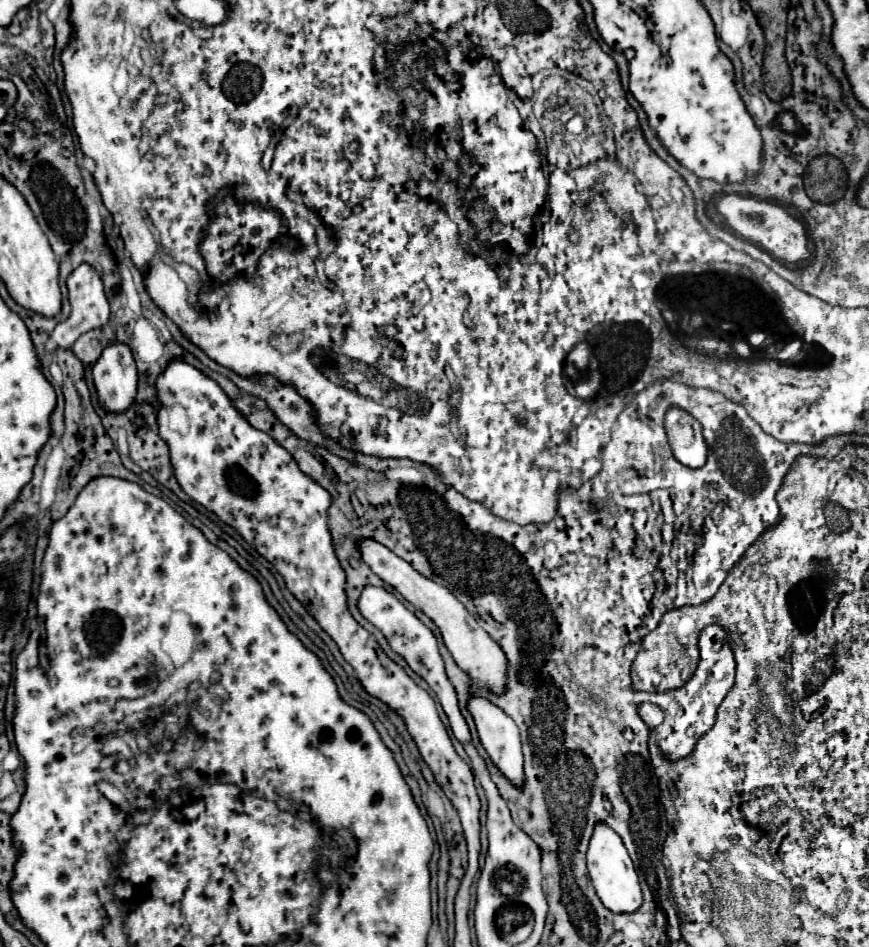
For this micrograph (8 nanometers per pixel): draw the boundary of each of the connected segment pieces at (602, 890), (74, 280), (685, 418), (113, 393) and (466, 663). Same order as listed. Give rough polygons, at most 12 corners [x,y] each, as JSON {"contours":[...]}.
{"contours":[[[596,822],[586,862],[612,912],[640,908],[642,892],[622,838]],[[87,263],[68,276],[72,312],[52,338],[70,348],[100,328],[110,306],[102,278]],[[666,412],[674,456],[688,468],[706,462],[708,444],[696,418]],[[124,344],[92,368],[100,404],[124,412],[136,396],[136,364]],[[374,538],[362,560],[440,628],[456,664],[504,692],[502,648],[452,592]]]}

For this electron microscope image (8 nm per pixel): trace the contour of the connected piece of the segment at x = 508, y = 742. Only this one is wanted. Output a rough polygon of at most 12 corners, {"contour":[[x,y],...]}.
{"contour":[[484,696],[468,712],[482,746],[516,786],[524,782],[518,726]]}

